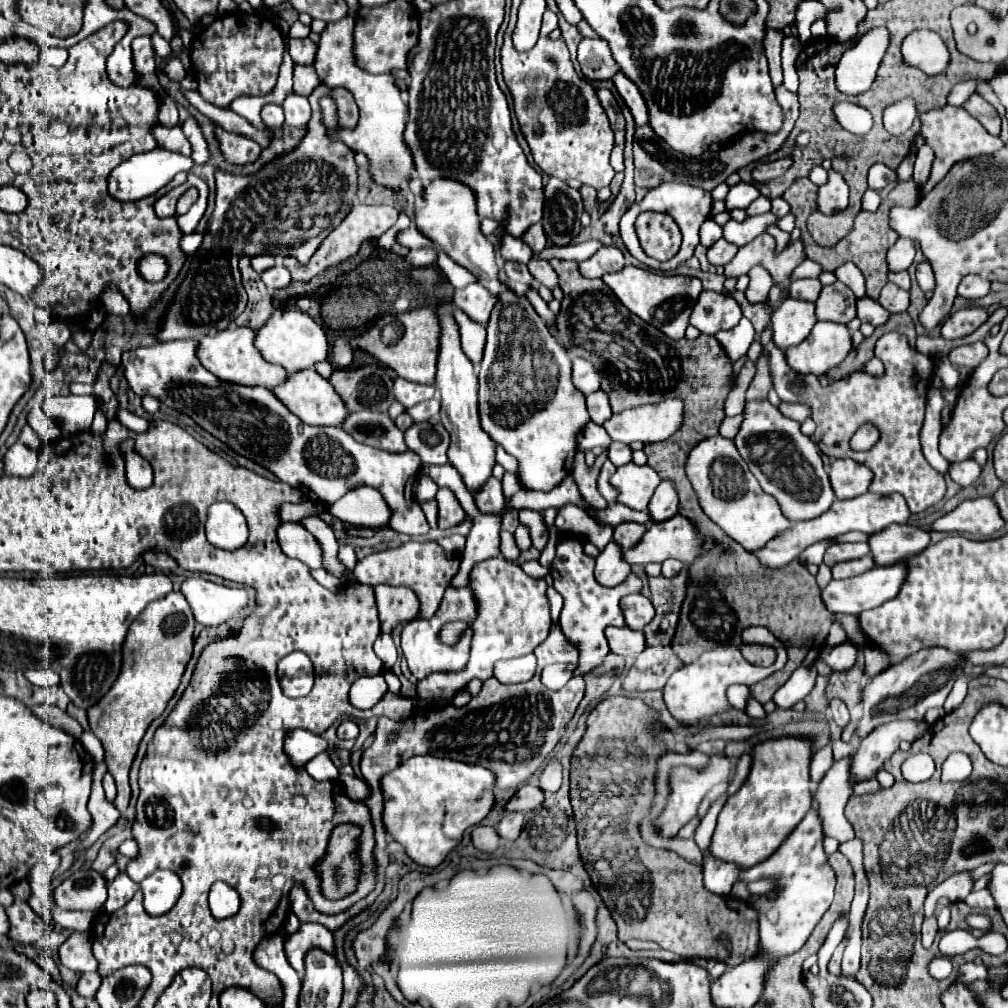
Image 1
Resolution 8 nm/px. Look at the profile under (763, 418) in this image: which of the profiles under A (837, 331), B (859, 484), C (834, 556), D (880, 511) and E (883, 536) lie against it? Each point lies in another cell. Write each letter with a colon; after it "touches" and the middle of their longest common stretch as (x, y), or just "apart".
A: apart
B: touches (831, 485)
C: apart
D: touches (817, 516)
E: apart

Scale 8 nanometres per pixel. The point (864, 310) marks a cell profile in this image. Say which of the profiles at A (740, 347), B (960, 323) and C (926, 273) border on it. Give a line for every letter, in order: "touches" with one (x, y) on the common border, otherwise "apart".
A: apart
B: apart
C: apart

